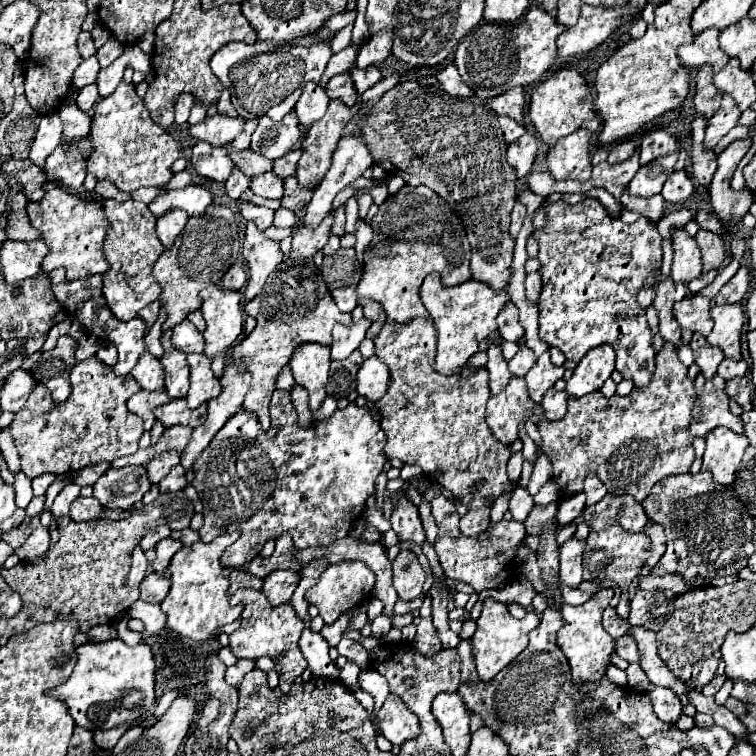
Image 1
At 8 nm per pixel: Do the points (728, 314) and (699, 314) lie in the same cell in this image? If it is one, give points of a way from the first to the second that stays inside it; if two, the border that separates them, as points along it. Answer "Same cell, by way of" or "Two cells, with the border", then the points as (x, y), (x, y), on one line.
Two cells, with the border (707, 338), (707, 335), (711, 333), (714, 327), (714, 321), (711, 319), (710, 314), (712, 306)

